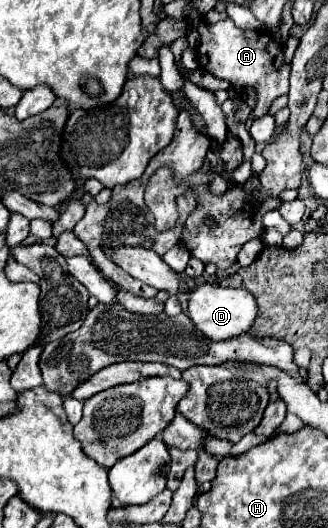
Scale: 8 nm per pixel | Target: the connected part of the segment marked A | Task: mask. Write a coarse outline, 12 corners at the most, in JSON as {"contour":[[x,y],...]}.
{"contour":[[201,21],[200,68],[255,87],[255,117],[287,95],[289,65],[269,33]]}

